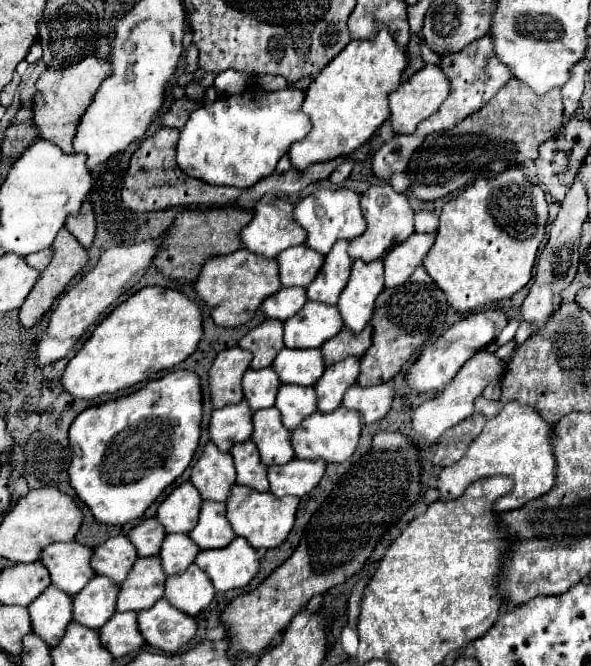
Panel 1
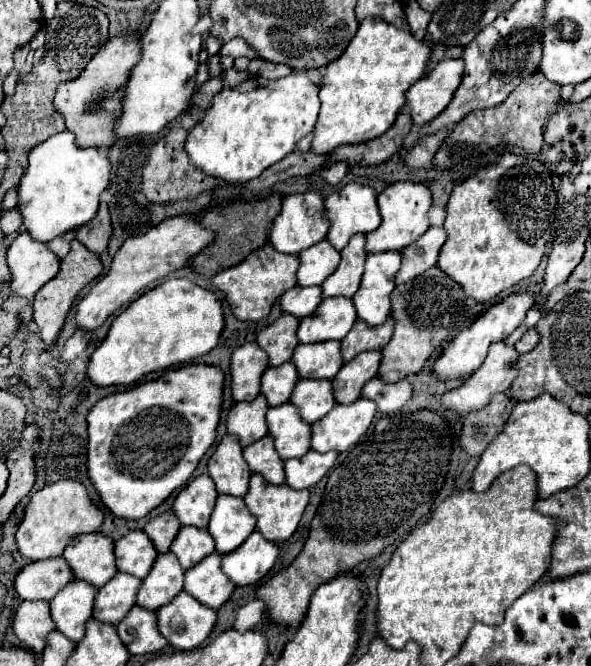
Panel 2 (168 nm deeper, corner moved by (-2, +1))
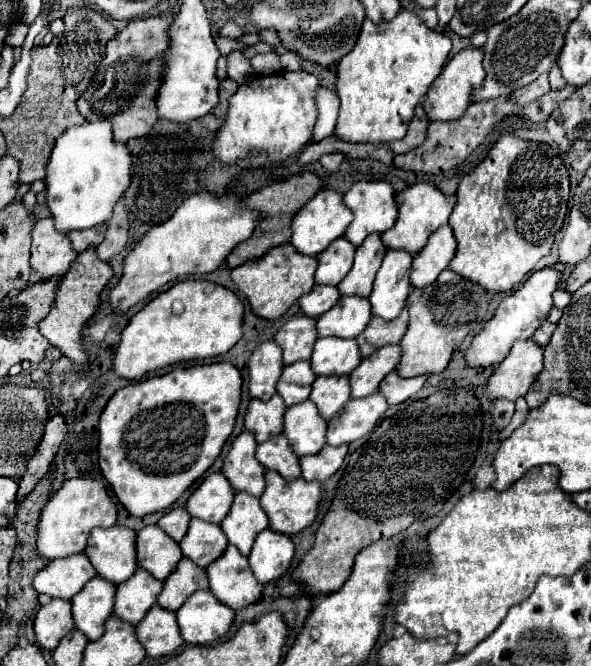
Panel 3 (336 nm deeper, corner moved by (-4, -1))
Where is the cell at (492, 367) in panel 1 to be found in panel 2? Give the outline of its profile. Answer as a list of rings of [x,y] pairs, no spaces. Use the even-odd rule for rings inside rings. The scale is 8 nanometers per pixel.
[[[503,341],[491,345],[485,363],[483,363],[469,379],[465,379],[459,389],[447,391],[447,393],[443,395],[445,409],[457,411],[459,415],[467,415],[467,413],[471,413],[471,411],[483,409],[483,407],[491,401],[491,397],[493,397],[495,393],[505,393],[505,391],[511,387],[511,381],[515,379],[515,367],[513,367],[515,361],[519,361],[519,353],[515,351],[513,345],[507,345],[507,343],[503,343]]]

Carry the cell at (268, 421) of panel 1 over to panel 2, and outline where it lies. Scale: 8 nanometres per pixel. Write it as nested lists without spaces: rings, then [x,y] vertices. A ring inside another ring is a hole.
[[[283,403],[267,411],[269,435],[275,439],[279,457],[303,457],[311,449],[311,425],[307,425],[291,403]]]

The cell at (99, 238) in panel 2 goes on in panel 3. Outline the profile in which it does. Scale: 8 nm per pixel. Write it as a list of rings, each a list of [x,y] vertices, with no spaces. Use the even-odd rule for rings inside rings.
[[[121,203],[115,205],[111,219],[107,221],[107,231],[105,231],[105,239],[95,247],[97,255],[103,261],[109,261],[111,257],[115,257],[127,243],[127,229],[129,229],[129,219],[125,213],[125,207]]]

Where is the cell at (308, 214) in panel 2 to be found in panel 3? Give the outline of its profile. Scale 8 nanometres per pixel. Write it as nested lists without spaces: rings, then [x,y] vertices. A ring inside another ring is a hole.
[[[323,189],[319,191],[313,199],[309,199],[301,211],[297,211],[297,215],[293,215],[291,221],[291,245],[301,253],[301,255],[319,255],[323,249],[327,249],[327,245],[331,241],[335,241],[337,237],[343,237],[345,227],[353,221],[353,213],[343,205],[343,195],[337,191],[329,191]]]

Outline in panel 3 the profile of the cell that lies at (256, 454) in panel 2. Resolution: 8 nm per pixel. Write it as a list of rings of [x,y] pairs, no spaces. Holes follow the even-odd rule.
[[[277,435],[261,445],[257,445],[257,453],[255,453],[257,461],[271,471],[277,471],[285,481],[297,479],[301,475],[301,467],[299,467],[299,457],[293,455],[285,435]]]

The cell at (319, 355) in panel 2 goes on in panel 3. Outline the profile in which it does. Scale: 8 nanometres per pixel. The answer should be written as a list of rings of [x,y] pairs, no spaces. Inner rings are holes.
[[[317,339],[311,355],[311,369],[315,375],[349,375],[359,363],[355,339]]]

